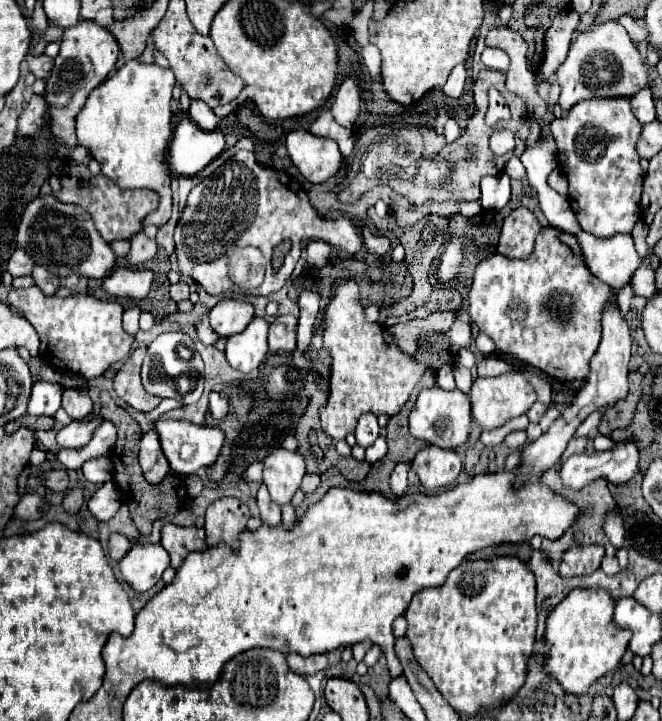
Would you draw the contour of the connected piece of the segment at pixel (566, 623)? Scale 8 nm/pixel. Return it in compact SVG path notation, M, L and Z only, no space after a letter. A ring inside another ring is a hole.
M604 588L572 590L546 620L546 668L570 694L586 694L588 686L618 668L628 648L630 630L614 624L616 600Z

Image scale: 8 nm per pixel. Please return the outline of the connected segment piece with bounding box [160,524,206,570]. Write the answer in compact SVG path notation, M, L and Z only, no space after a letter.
M166 524L162 528L162 540L160 544L166 548L166 552L172 558L172 566L178 570L182 560L194 552L194 550L202 550L206 548L206 538L204 538L204 530L196 528L196 526L172 526Z

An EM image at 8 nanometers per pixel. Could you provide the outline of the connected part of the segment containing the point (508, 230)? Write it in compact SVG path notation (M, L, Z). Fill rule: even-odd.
M516 208L504 220L498 252L506 258L526 258L532 254L534 238L540 232L540 224L528 208Z

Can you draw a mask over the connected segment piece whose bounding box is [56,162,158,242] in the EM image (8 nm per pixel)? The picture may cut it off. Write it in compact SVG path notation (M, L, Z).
M68 162L64 166L64 170L60 174L60 182L64 184L64 188L60 194L56 194L56 198L60 202L70 202L70 204L82 206L86 212L90 212L98 232L102 234L102 238L106 242L132 240L132 236L142 232L142 218L146 218L146 214L150 214L150 210L154 210L154 202L158 202L158 198L154 198L154 194L150 194L150 190L122 190L110 178L106 178L102 174L92 176L88 166L76 166L72 162Z

